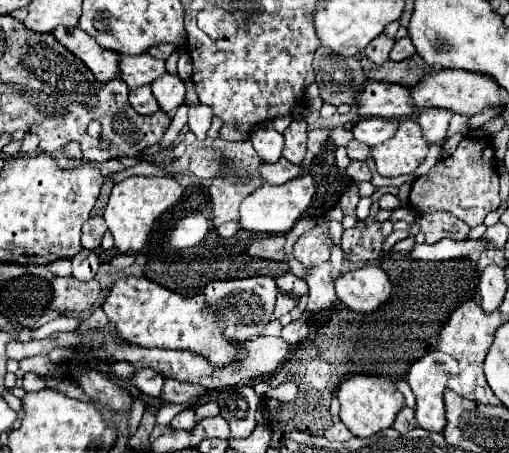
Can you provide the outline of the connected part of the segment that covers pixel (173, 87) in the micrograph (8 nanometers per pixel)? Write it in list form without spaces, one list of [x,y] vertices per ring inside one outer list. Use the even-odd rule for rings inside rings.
[[[165,73],[163,77],[159,77],[151,83],[151,89],[153,89],[153,95],[163,113],[175,111],[185,101],[185,85],[177,75]]]

